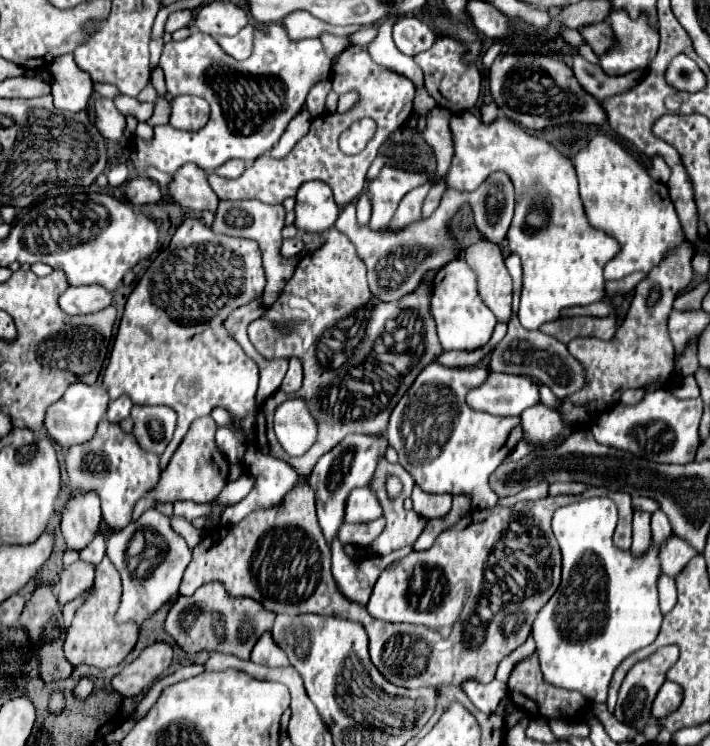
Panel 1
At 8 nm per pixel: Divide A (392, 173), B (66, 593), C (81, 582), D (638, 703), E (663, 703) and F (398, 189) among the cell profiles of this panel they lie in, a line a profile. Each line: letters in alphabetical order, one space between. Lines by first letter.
A F
B C
D
E

